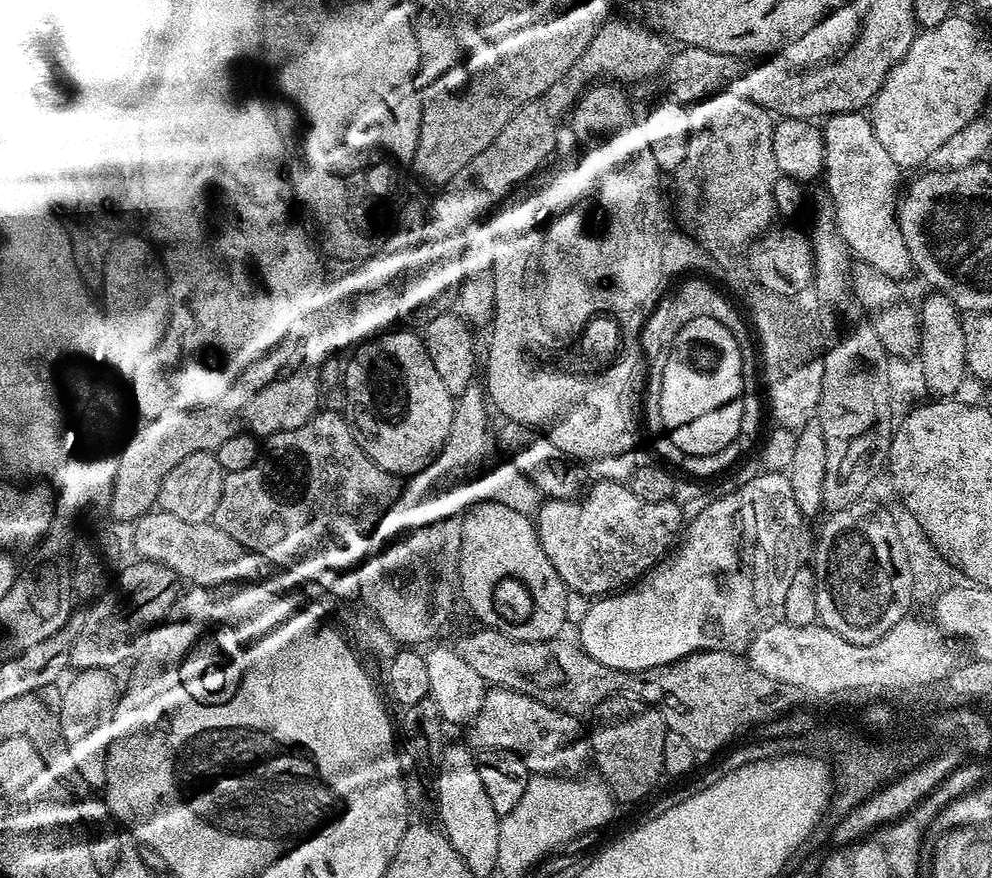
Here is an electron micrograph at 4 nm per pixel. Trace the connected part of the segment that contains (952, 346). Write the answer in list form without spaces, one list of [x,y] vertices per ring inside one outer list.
[[[935,290],[929,291],[929,296],[921,304],[918,304],[918,315],[920,318],[920,350],[918,361],[920,360],[919,379],[924,379],[924,384],[933,393],[936,398],[952,398],[957,395],[956,392],[964,384],[964,376],[968,372],[968,363],[966,362],[966,338],[962,338],[962,316],[958,311],[952,299],[945,296],[943,292]]]

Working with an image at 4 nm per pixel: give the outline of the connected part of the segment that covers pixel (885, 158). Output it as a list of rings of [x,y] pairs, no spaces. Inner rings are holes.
[[[863,111],[835,112],[823,121],[824,134],[824,170],[822,180],[825,180],[826,190],[834,202],[834,214],[842,238],[846,238],[849,253],[857,261],[874,266],[874,270],[882,270],[891,280],[903,281],[907,272],[913,271],[910,250],[906,250],[906,242],[900,237],[900,217],[898,201],[902,196],[900,176],[902,170],[890,158],[890,153],[878,142],[878,134],[874,134],[871,119]]]

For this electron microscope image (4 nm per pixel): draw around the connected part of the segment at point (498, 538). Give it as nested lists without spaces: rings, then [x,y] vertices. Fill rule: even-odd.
[[[481,499],[473,504],[462,522],[462,542],[456,574],[459,595],[468,603],[469,610],[480,619],[477,621],[483,627],[493,628],[522,642],[555,640],[563,633],[560,631],[564,628],[564,620],[569,619],[566,602],[570,590],[562,582],[558,570],[554,570],[554,562],[546,558],[546,550],[542,550],[542,542],[529,513],[502,506],[502,502],[493,500]]]

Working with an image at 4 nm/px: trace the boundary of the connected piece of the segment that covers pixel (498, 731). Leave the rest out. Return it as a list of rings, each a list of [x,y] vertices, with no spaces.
[[[489,687],[481,710],[467,725],[467,743],[478,750],[506,749],[517,753],[529,773],[535,775],[574,774],[590,758],[590,744],[581,719],[568,712],[546,706],[537,699],[511,688]]]

